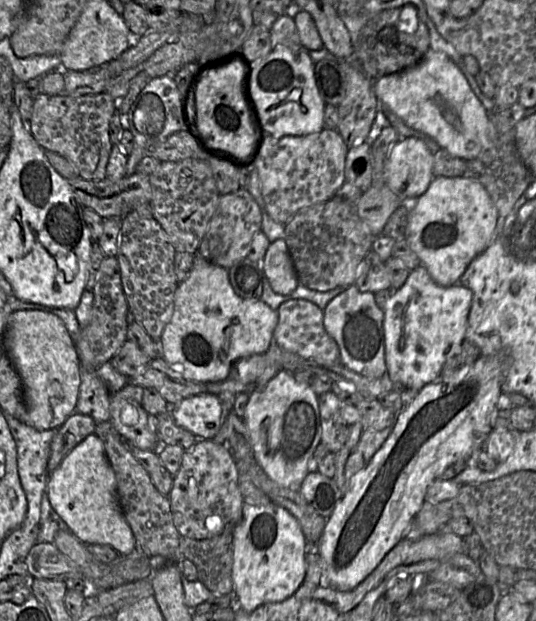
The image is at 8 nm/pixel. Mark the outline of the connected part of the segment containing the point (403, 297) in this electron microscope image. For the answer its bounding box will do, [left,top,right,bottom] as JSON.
[383,264,472,395]

